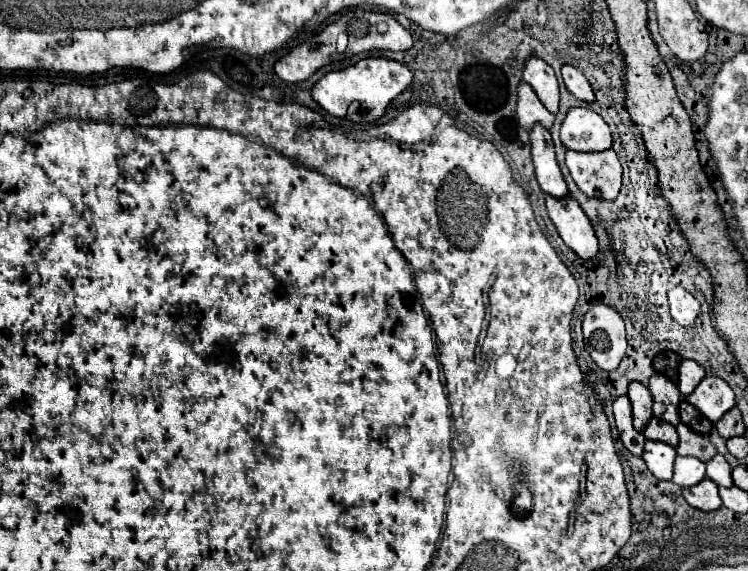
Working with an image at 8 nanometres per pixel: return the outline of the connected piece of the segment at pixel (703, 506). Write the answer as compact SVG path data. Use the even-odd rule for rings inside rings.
M709 478L701 480L699 484L691 486L691 488L683 488L683 498L697 510L703 512L713 512L717 508L721 508L721 498L717 494L717 484Z

